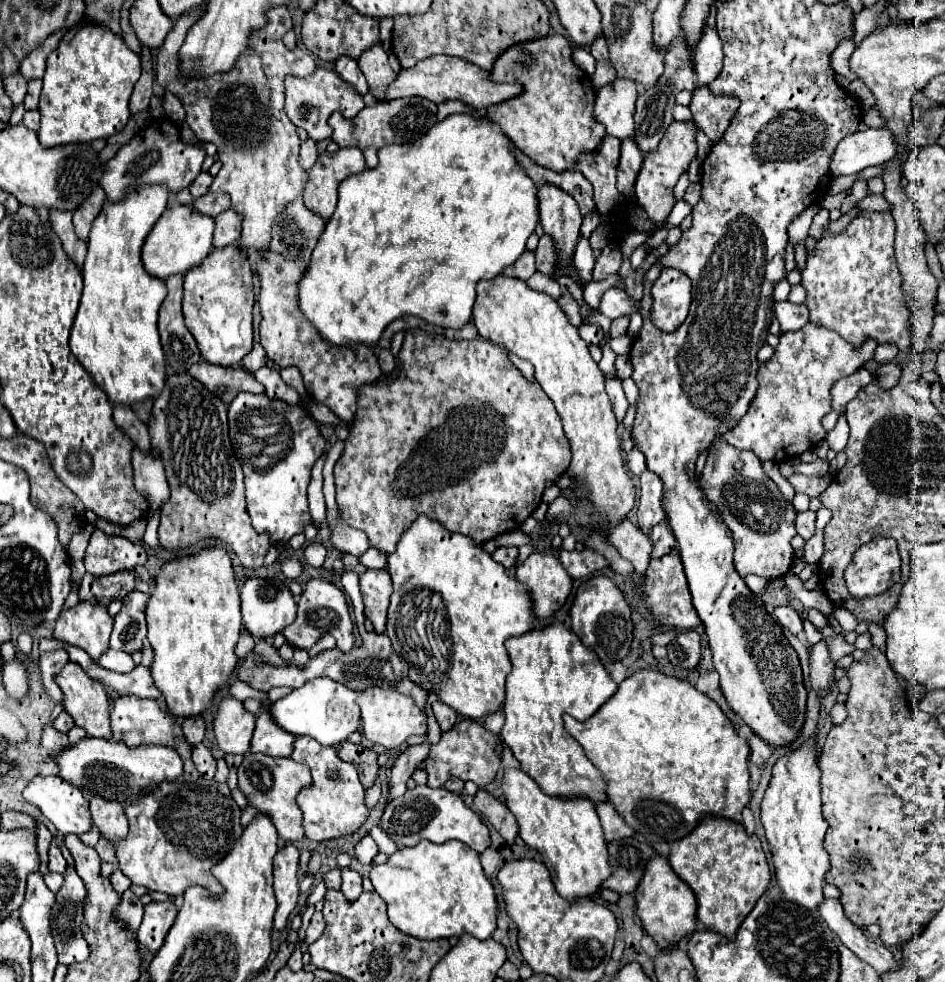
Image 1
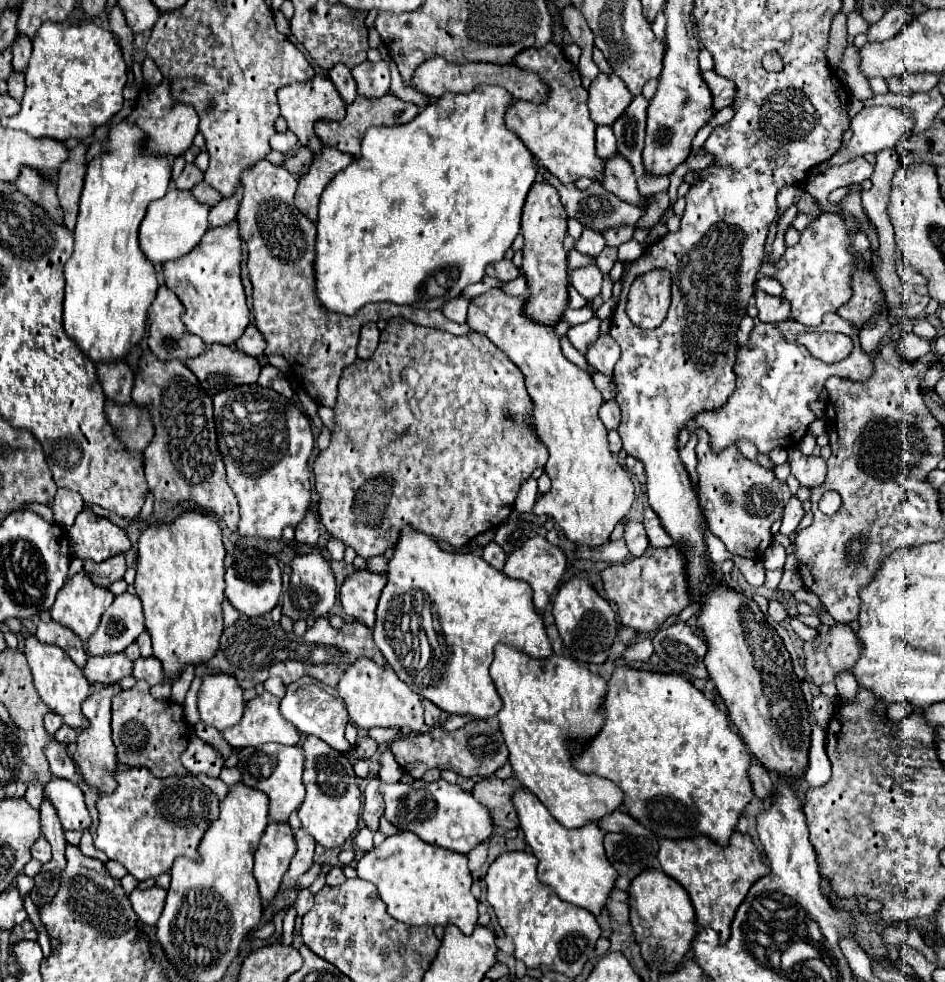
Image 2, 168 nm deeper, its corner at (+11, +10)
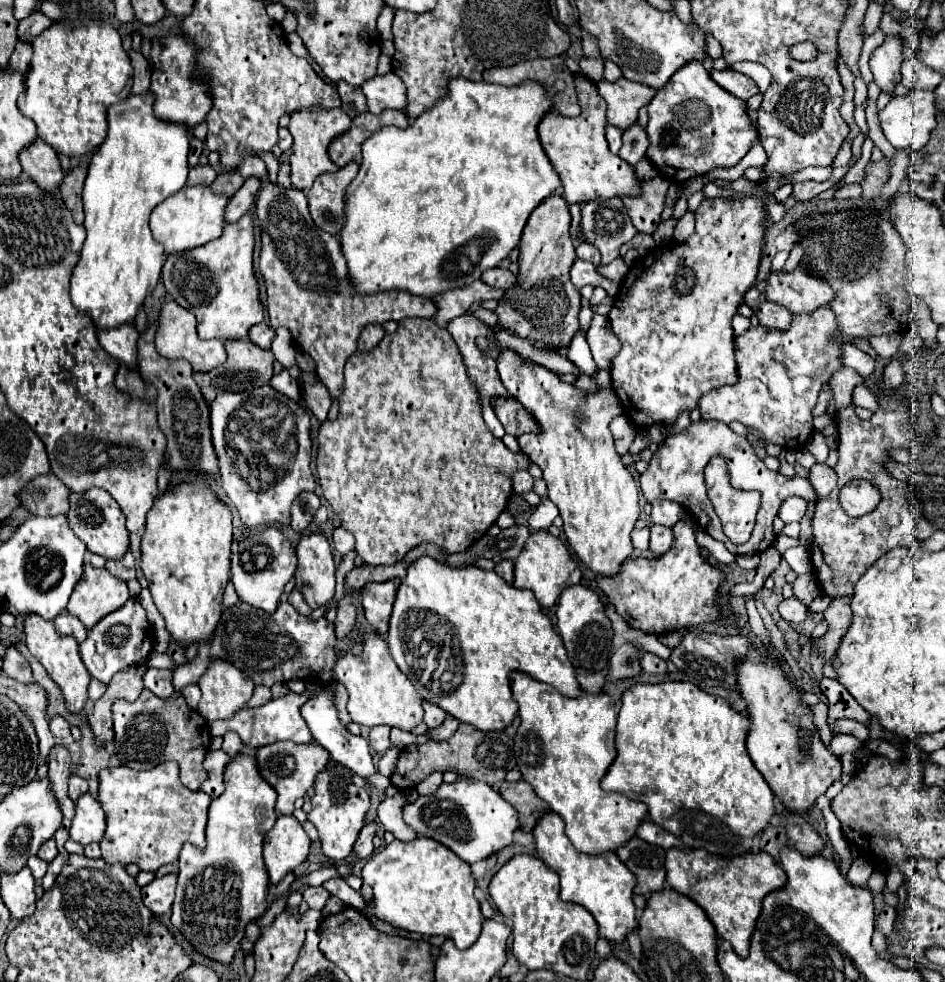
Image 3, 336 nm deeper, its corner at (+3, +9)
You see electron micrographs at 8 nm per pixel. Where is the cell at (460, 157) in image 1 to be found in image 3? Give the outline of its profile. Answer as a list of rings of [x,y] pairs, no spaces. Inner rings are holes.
[[[453,78],[449,82],[449,90],[451,92],[447,98],[443,98],[441,102],[437,102],[437,106],[421,114],[411,126],[403,130],[401,128],[381,128],[363,142],[363,162],[361,162],[359,174],[347,186],[345,224],[339,234],[341,250],[347,260],[349,280],[357,294],[381,294],[389,290],[405,290],[409,294],[433,300],[437,294],[443,294],[445,290],[469,286],[469,282],[479,280],[485,270],[499,266],[499,262],[509,256],[509,252],[519,244],[519,238],[523,234],[529,214],[535,210],[535,206],[539,206],[545,198],[549,198],[561,186],[559,176],[553,170],[537,138],[537,124],[543,118],[543,114],[551,110],[551,100],[537,82],[525,82],[523,86],[501,86],[501,84]]]

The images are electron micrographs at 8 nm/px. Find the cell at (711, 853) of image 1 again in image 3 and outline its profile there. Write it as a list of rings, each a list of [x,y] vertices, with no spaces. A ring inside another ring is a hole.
[[[667,850],[667,884],[689,896],[699,904],[709,920],[713,922],[717,934],[731,942],[733,950],[739,956],[747,956],[749,938],[755,926],[755,920],[761,912],[761,900],[771,892],[781,888],[787,882],[785,872],[775,864],[767,852],[747,852],[743,860],[713,856],[707,850]]]

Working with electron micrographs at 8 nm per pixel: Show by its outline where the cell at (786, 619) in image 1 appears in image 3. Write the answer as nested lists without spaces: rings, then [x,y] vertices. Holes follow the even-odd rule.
[[[787,598],[779,604],[779,614],[783,620],[791,624],[801,624],[807,616],[807,606],[801,604],[797,598]]]

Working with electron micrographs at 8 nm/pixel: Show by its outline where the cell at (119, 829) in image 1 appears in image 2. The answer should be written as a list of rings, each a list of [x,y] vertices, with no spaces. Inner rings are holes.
[[[113,683],[113,685],[107,685],[105,689],[97,691],[97,693],[91,693],[85,699],[83,715],[89,719],[89,727],[79,731],[77,751],[73,755],[73,761],[81,769],[81,773],[85,777],[85,783],[91,785],[91,787],[97,787],[99,791],[107,791],[107,793],[111,793],[117,787],[115,779],[113,779],[117,757],[115,757],[115,745],[111,741],[111,725],[109,723],[111,723],[111,697],[119,691],[121,691],[121,685]]]

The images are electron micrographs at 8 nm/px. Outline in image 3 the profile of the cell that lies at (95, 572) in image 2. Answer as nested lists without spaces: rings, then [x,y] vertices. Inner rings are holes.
[[[131,552],[125,554],[125,558],[121,560],[107,560],[105,568],[109,570],[109,574],[115,574],[115,578],[129,582],[135,578],[135,558]]]

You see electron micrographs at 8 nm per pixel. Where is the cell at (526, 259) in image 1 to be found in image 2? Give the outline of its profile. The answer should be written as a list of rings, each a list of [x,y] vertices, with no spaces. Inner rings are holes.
[[[501,259],[501,261],[493,263],[493,265],[489,265],[489,267],[485,269],[485,273],[487,273],[489,277],[499,279],[499,281],[513,281],[513,279],[519,277],[517,267],[515,267],[511,261],[507,261],[507,259]]]

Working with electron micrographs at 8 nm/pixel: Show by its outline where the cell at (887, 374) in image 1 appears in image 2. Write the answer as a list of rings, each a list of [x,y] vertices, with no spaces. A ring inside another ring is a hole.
[[[827,313],[823,323],[815,327],[815,331],[833,331],[843,333],[853,339],[853,351],[851,357],[839,361],[839,363],[823,363],[809,355],[805,347],[801,347],[795,337],[803,331],[811,331],[805,325],[787,319],[781,323],[757,323],[751,331],[751,337],[747,345],[737,349],[737,361],[735,361],[735,375],[737,375],[737,387],[735,393],[729,397],[729,401],[721,409],[697,413],[693,417],[697,427],[703,427],[709,433],[709,445],[715,453],[721,453],[729,445],[735,443],[735,439],[743,437],[749,439],[759,453],[769,453],[775,447],[797,447],[801,437],[807,433],[809,425],[817,419],[809,403],[817,401],[819,391],[823,389],[823,383],[831,375],[839,375],[851,381],[859,381],[869,377],[873,369],[873,359],[869,353],[863,353],[859,347],[859,331],[843,321],[835,313]]]

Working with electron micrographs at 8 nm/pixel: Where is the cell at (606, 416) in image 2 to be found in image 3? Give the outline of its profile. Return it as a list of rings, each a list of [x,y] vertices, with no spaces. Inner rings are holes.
[[[619,414],[611,420],[611,426],[609,426],[613,438],[615,438],[615,448],[619,454],[625,454],[629,452],[629,446],[633,444],[635,440],[635,428],[631,424],[631,418],[627,414]]]

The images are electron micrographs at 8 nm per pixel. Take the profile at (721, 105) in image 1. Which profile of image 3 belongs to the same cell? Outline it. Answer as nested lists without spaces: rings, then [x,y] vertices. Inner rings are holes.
[[[713,70],[711,72],[711,78],[721,86],[725,88],[729,94],[737,96],[739,100],[749,100],[751,96],[755,96],[759,92],[757,84],[747,78],[745,74],[741,72],[735,72],[735,70]]]

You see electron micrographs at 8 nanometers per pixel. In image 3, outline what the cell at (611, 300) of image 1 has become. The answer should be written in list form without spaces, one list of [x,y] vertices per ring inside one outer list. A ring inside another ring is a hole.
[[[575,260],[573,268],[571,268],[571,282],[577,290],[585,288],[585,286],[601,286],[603,276],[597,272],[597,268],[591,262],[583,262],[583,260]]]

